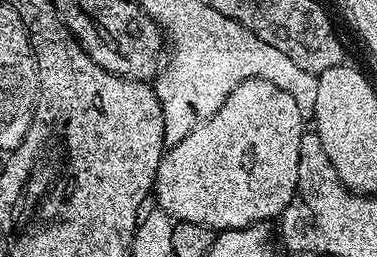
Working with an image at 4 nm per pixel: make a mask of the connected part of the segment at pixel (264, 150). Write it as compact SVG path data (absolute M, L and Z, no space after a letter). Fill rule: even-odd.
M267 79L241 81L211 119L195 127L187 139L166 148L157 172L156 204L174 221L203 223L214 231L246 229L260 221L280 218L297 190L301 121L303 115L299 107L295 107L295 99L275 83L267 83Z

